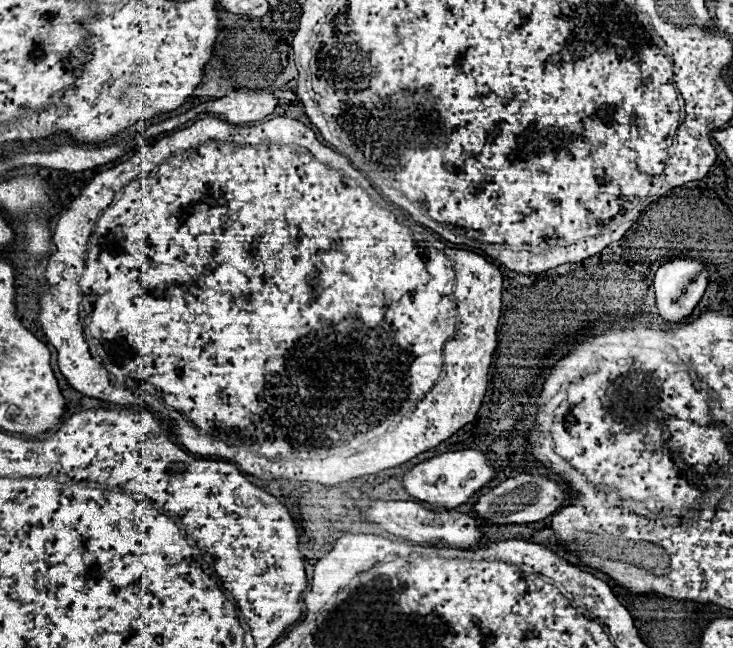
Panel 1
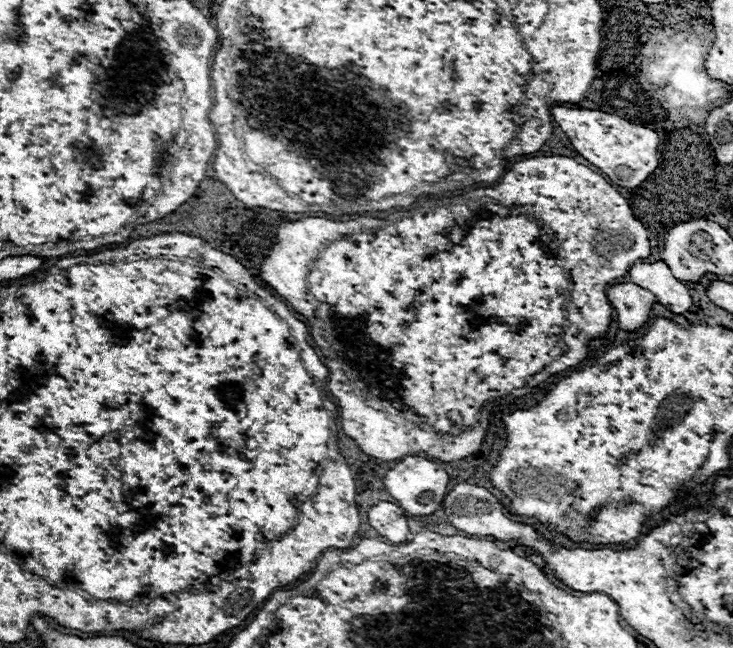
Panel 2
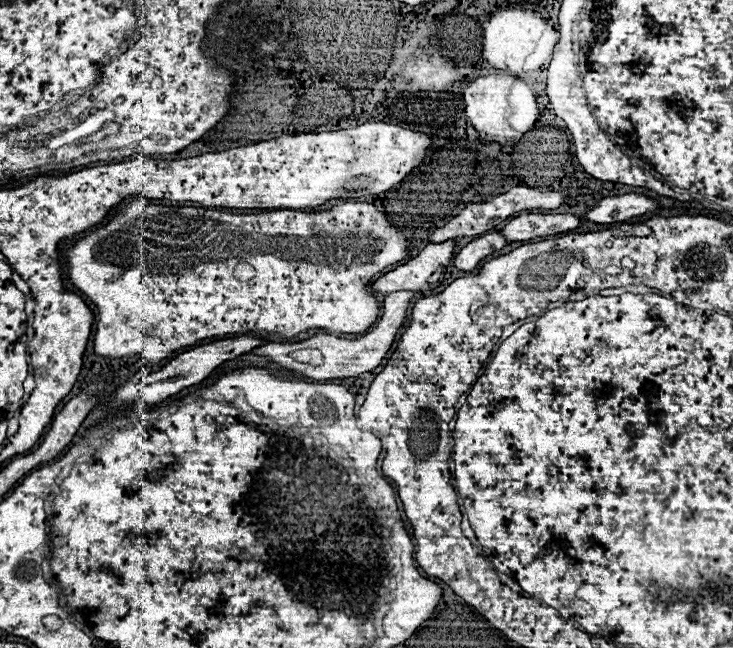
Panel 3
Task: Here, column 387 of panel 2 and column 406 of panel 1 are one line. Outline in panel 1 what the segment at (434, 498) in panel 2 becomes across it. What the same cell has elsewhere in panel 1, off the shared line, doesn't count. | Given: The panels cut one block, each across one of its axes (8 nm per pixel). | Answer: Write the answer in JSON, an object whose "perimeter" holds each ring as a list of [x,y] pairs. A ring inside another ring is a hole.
{"perimeter":[[[460,450],[460,452],[446,452],[442,456],[416,464],[402,478],[402,486],[410,496],[418,498],[420,502],[428,502],[434,508],[456,508],[460,504],[470,502],[476,492],[480,492],[488,482],[492,482],[494,474],[496,470],[490,466],[484,452]]]}

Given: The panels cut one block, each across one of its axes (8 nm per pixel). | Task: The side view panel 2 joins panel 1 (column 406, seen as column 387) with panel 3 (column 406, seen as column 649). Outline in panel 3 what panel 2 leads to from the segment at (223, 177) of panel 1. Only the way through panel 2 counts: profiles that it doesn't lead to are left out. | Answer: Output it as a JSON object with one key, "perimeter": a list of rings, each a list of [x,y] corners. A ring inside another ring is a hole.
{"perimeter":[[[130,198],[130,202],[124,202],[106,224],[96,226],[90,234],[64,246],[62,250],[64,250],[62,252],[64,270],[70,278],[70,282],[78,290],[82,290],[98,308],[98,324],[96,324],[96,336],[94,336],[96,356],[108,358],[108,360],[140,356],[146,362],[160,362],[166,356],[170,356],[172,352],[176,352],[184,346],[192,346],[192,344],[206,338],[248,334],[248,332],[260,332],[260,330],[268,332],[268,334],[278,334],[284,340],[290,340],[290,338],[294,338],[302,332],[314,330],[314,328],[324,328],[334,334],[364,332],[380,316],[380,302],[378,302],[374,290],[370,288],[374,282],[374,276],[378,272],[382,272],[384,268],[398,264],[402,258],[408,256],[408,240],[406,240],[406,232],[396,226],[390,226],[386,216],[382,212],[378,212],[378,208],[374,204],[356,202],[356,200],[344,200],[342,204],[336,204],[332,208],[312,212],[264,210],[258,214],[230,214],[230,212],[204,210],[204,208],[194,208],[194,206],[160,206],[160,204],[150,204],[146,198]],[[238,262],[252,264],[256,268],[256,276],[248,282],[238,282],[234,278],[234,266]]]}

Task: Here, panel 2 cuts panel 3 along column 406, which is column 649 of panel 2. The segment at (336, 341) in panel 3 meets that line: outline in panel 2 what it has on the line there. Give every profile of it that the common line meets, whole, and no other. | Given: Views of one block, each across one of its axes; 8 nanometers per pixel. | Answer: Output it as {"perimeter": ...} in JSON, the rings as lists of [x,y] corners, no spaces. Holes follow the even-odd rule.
{"perimeter":[[[634,282],[614,284],[606,290],[606,296],[614,308],[620,328],[630,332],[636,332],[640,326],[644,326],[644,322],[648,320],[650,306],[656,300],[656,296],[650,290]]]}

